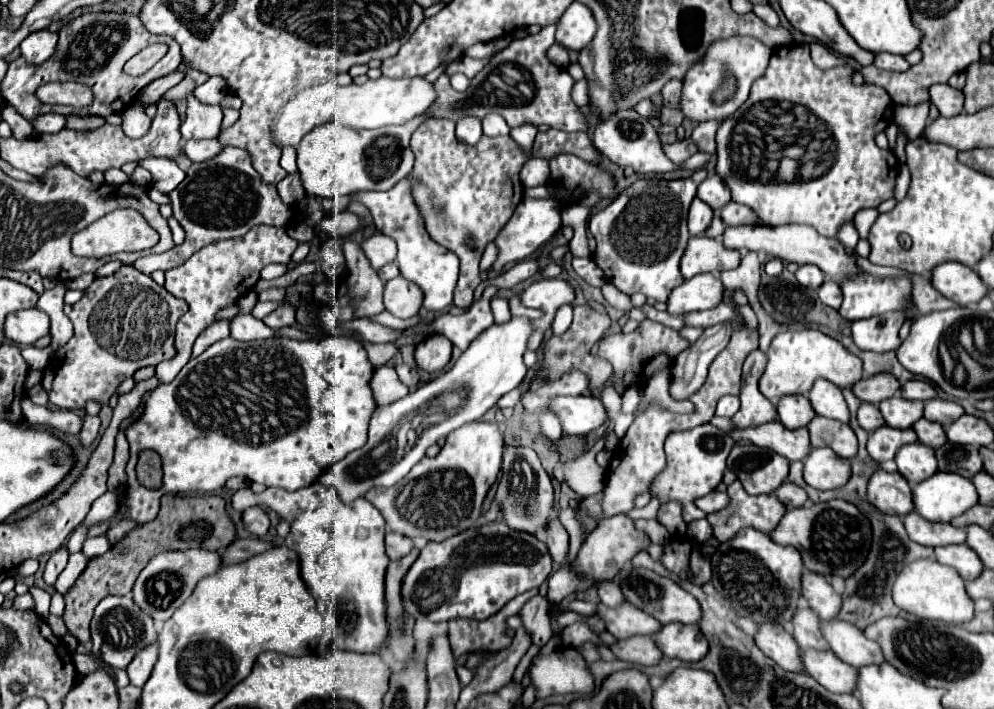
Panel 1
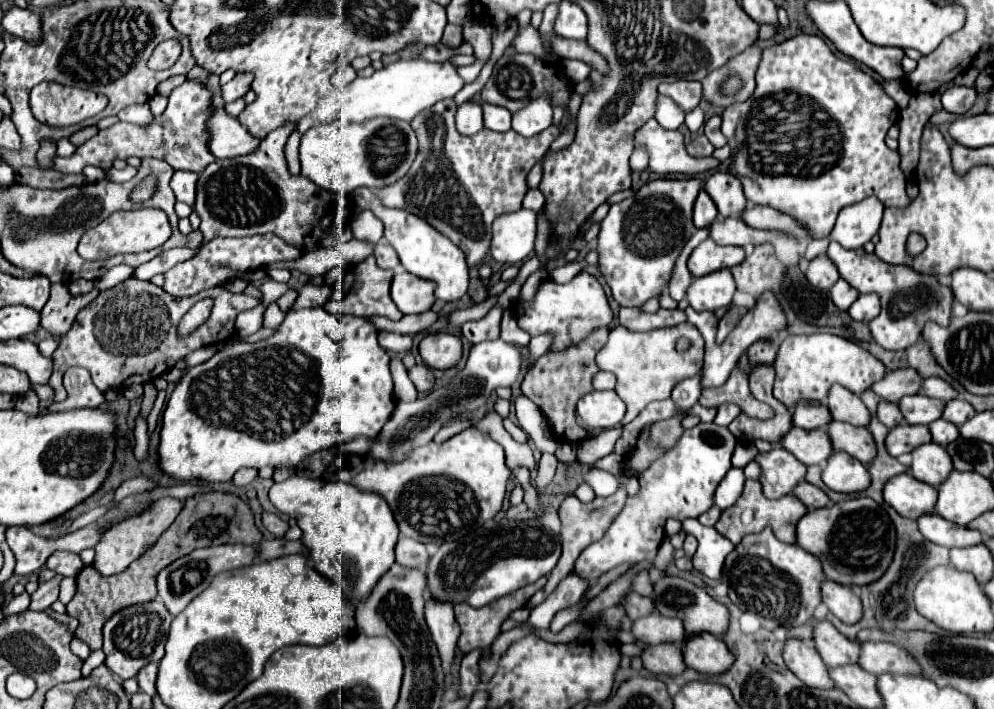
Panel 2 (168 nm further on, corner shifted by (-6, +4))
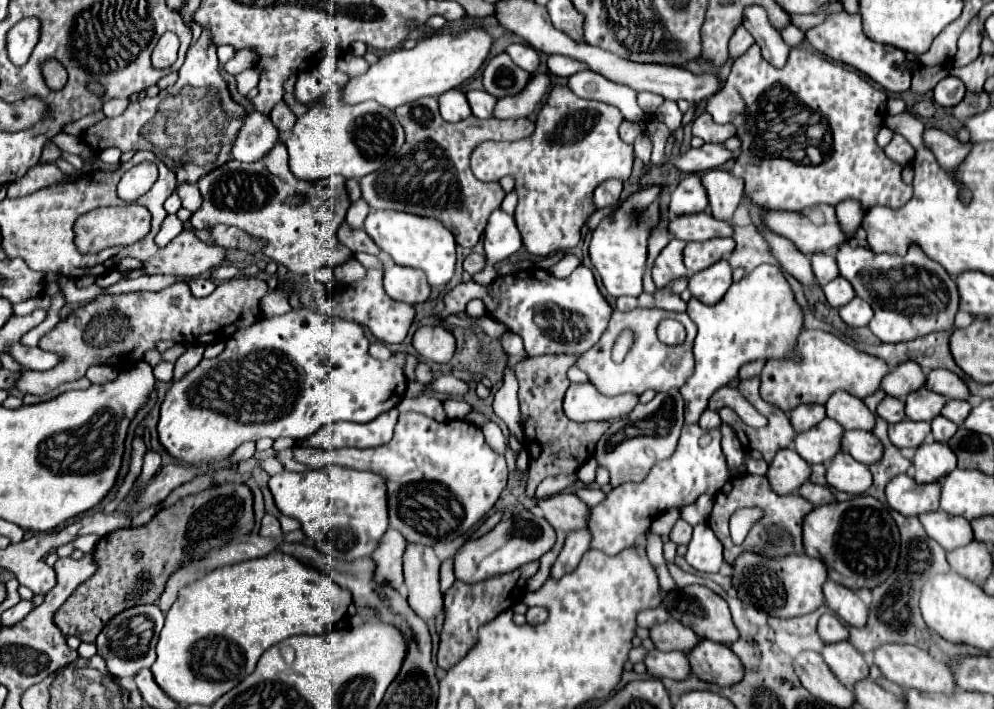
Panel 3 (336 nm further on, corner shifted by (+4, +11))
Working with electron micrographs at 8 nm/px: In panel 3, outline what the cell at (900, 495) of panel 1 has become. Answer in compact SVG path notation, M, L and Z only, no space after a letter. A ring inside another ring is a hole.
M896 475L886 485L888 505L902 515L920 515L938 509L940 485L926 483L918 485L910 475Z

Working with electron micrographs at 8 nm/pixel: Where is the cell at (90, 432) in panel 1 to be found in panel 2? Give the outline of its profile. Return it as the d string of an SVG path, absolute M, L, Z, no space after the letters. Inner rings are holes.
M70 368L64 374L64 388L68 392L68 398L64 402L50 402L46 406L48 412L60 412L70 408L98 408L106 402L104 394L92 384L92 378L84 368Z

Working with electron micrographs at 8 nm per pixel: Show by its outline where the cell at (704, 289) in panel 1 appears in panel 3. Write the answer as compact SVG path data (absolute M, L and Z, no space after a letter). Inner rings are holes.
M724 259L688 277L688 291L702 303L718 303L730 285L732 269Z

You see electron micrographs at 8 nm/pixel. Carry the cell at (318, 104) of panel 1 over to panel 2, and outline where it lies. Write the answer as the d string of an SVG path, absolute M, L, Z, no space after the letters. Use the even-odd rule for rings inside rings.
M400 58L368 78L356 78L350 86L338 92L324 96L318 106L310 112L318 122L330 122L344 118L348 122L366 122L376 116L388 116L396 120L410 122L418 112L430 108L432 104L454 98L464 86L464 80L458 76L458 66L452 62L428 62L424 58Z

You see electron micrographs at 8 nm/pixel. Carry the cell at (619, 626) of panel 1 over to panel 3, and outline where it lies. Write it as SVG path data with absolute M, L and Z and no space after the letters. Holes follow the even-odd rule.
M664 621L650 627L650 639L660 651L690 651L700 639L678 621Z

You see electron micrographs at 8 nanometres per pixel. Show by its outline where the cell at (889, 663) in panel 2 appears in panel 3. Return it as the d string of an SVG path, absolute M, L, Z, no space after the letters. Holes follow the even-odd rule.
M890 643L882 645L872 651L872 663L882 671L882 675L888 681L892 681L900 687L914 687L920 691L942 691L942 693L950 693L956 687L950 667L946 663L930 657L928 651L918 649L914 645L890 645Z

